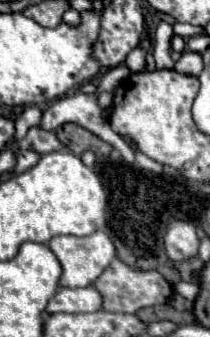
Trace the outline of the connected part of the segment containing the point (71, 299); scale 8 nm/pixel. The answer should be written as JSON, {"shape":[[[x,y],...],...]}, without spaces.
{"shape":[[[93,287],[59,289],[47,303],[45,313],[89,313],[101,309],[101,295]]]}

